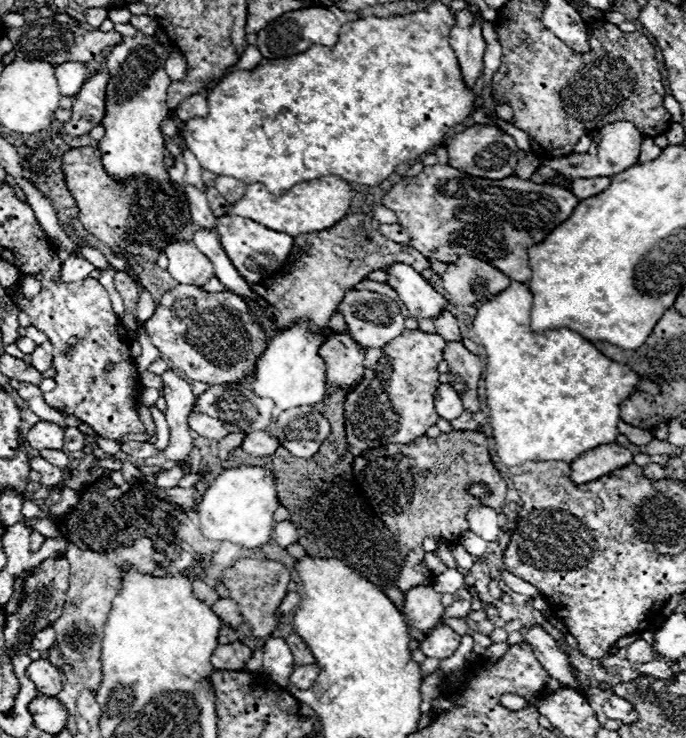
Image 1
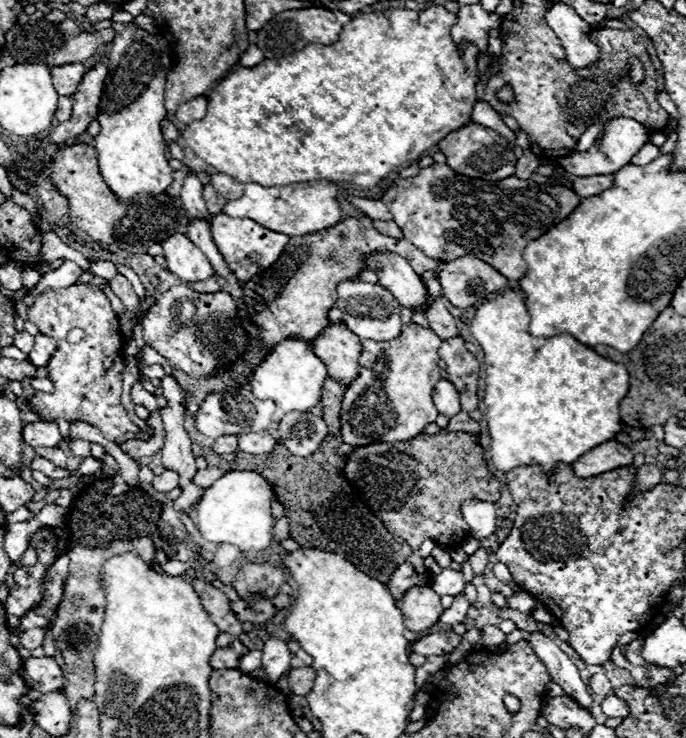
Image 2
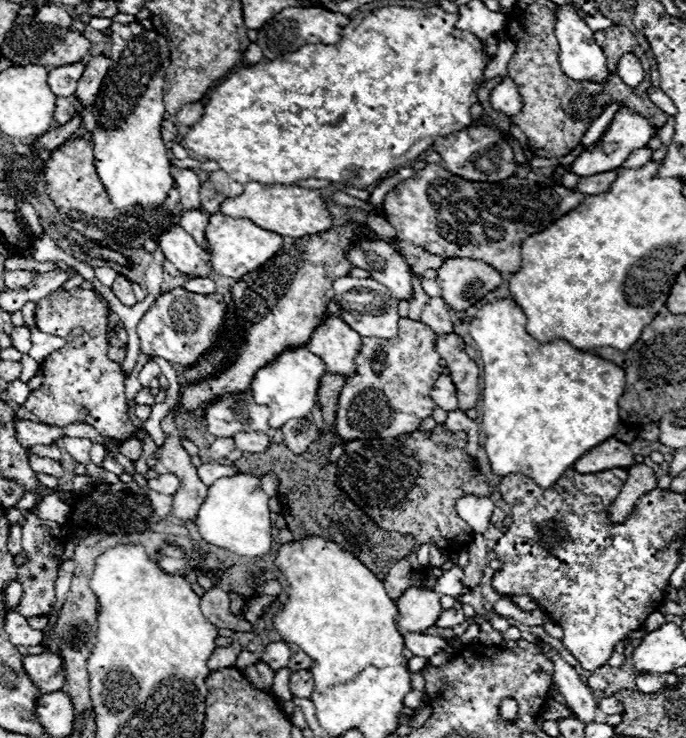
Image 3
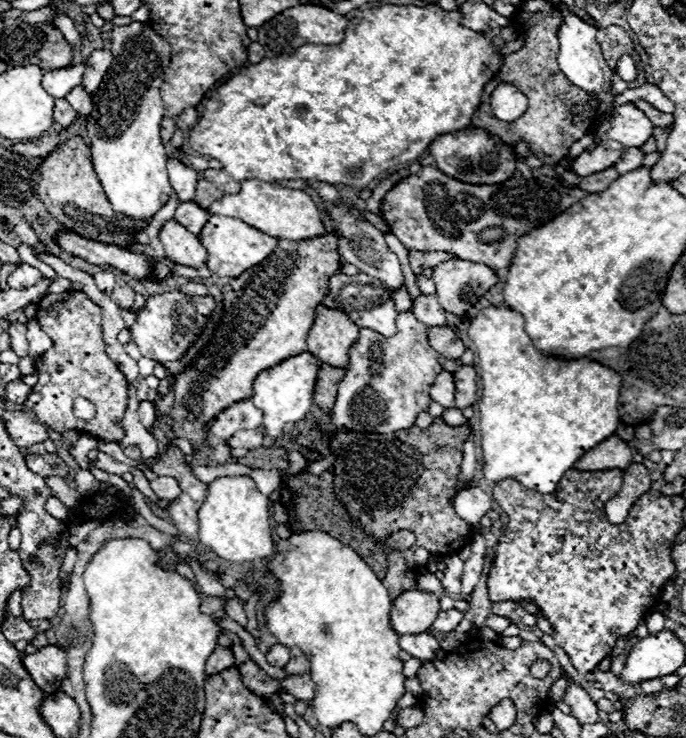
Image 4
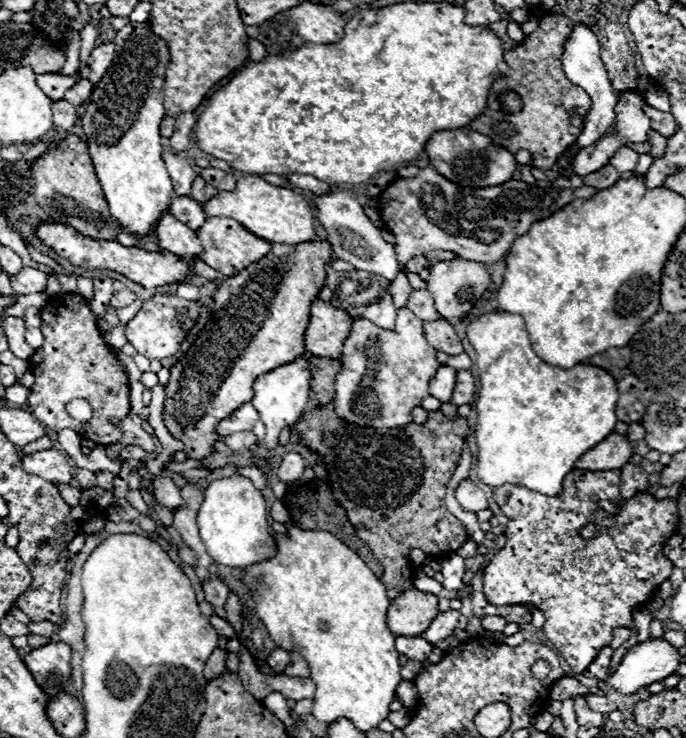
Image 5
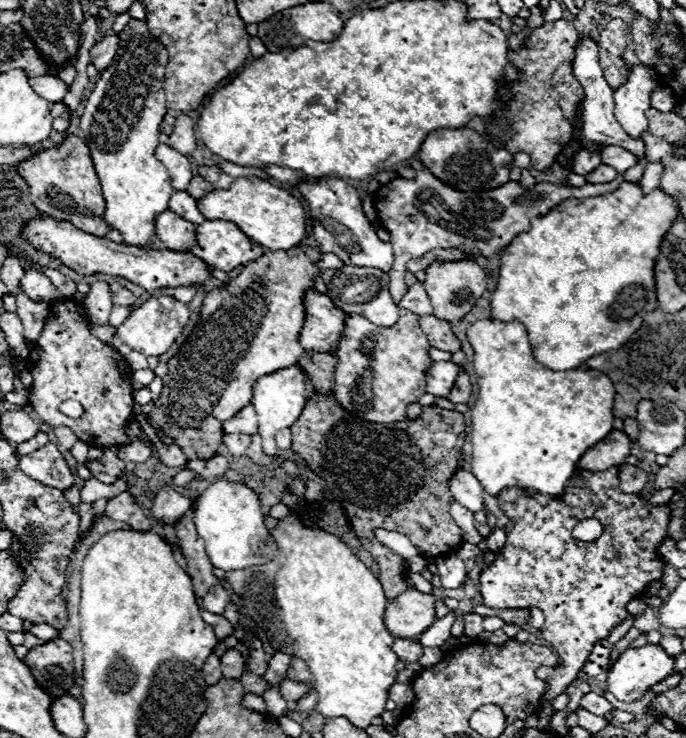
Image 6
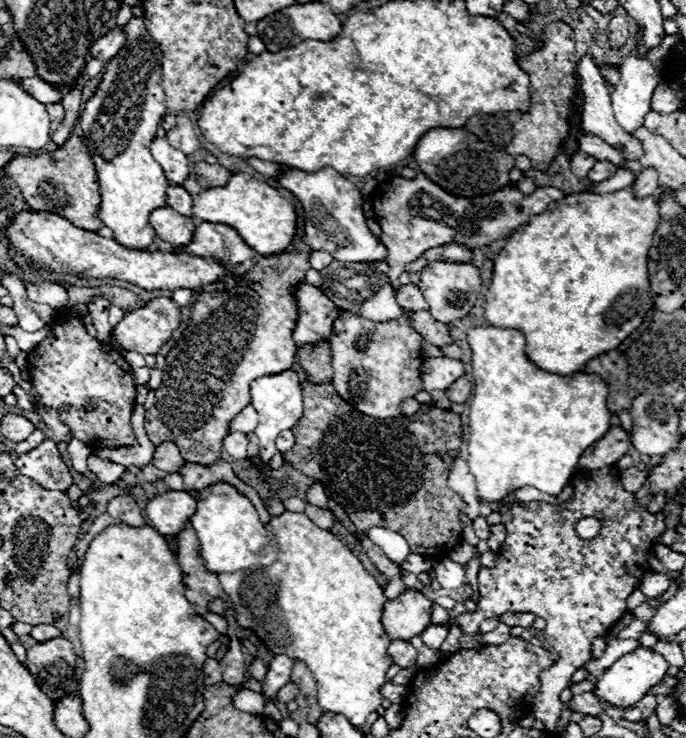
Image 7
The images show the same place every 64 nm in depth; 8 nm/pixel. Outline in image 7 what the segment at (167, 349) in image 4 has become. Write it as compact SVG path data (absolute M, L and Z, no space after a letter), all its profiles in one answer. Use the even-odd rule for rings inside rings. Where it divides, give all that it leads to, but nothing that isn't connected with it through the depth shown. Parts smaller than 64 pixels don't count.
M154 298L150 302L146 302L142 308L128 312L124 316L124 320L114 326L112 336L118 340L118 344L126 350L134 350L142 356L146 354L158 354L160 348L172 338L174 330L182 324L182 310L178 304L172 302L172 298Z

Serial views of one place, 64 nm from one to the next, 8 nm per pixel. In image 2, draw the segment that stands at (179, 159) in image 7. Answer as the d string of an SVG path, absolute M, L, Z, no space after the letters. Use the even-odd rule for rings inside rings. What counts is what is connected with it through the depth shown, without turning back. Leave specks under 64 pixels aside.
M190 174L190 176L184 180L180 200L182 200L184 210L190 214L190 218L202 218L202 220L206 220L206 222L212 220L212 214L208 212L206 202L204 202L204 196L202 196L202 184L200 184L200 180L196 178L196 174Z

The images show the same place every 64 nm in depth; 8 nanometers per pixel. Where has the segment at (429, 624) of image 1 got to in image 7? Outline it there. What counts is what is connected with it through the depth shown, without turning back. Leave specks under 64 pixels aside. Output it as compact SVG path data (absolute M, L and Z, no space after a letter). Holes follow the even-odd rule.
M406 590L384 604L382 626L392 640L420 636L432 624L432 600L418 590Z

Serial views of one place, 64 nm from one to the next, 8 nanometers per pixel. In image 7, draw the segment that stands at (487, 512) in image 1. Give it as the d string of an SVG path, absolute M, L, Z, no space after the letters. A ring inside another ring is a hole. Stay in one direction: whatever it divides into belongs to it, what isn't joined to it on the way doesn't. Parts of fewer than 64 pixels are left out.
M456 458L452 462L450 474L448 474L448 486L462 496L462 500L466 502L466 514L474 520L478 516L480 496L478 496L478 490L476 490L476 480L468 470L466 460Z

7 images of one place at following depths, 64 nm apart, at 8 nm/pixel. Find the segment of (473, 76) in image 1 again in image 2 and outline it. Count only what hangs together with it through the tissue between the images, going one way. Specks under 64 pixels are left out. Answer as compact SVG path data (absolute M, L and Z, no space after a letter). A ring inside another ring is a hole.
M480 4L472 6L460 6L458 10L458 22L452 26L452 38L454 42L470 40L476 44L478 54L486 50L488 44L488 30L500 26L500 16L486 12Z

